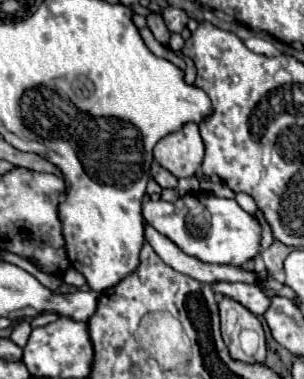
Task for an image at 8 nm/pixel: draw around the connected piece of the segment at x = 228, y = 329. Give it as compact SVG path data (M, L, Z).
M220 298L220 322L222 338L234 360L264 362L266 338L260 320L232 298Z

